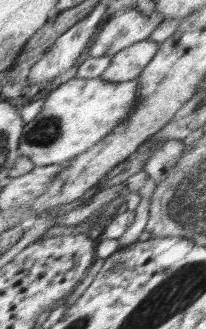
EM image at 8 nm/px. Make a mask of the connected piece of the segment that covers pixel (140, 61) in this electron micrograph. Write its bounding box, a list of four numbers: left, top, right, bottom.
[99,38,159,82]

